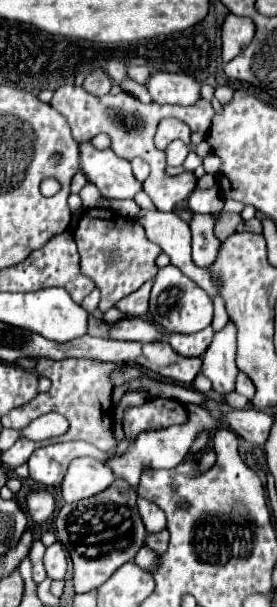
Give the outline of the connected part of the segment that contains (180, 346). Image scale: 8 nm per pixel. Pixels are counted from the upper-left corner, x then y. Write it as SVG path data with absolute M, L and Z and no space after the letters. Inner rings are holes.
M207 327L207 329L199 331L199 333L191 333L191 335L179 335L179 333L175 333L175 335L169 337L169 343L171 343L171 347L179 355L201 357L207 351L211 339L213 339L213 327Z

